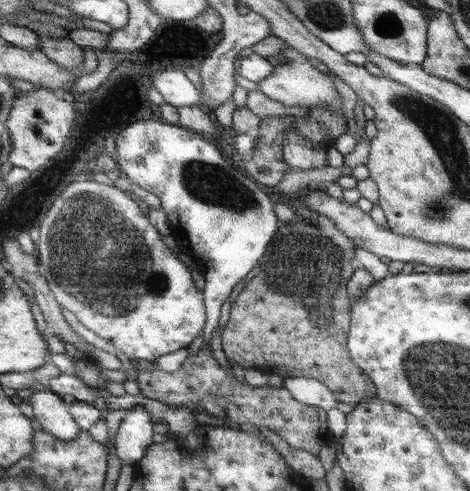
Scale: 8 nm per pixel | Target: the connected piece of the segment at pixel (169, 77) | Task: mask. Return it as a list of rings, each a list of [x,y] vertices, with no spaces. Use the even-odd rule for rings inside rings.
[[[166,68],[154,78],[152,84],[163,95],[165,102],[172,106],[201,106],[200,90],[180,68]]]

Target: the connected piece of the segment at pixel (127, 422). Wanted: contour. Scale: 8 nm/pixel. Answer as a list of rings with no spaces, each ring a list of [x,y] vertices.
[[[134,405],[125,411],[114,437],[114,452],[123,465],[134,466],[144,458],[146,449],[153,444],[154,422],[146,406]]]

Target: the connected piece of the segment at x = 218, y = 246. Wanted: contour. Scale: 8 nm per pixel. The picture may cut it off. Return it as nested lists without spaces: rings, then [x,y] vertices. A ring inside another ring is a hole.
[[[140,120],[124,130],[115,138],[118,165],[133,183],[156,195],[161,201],[161,209],[167,214],[172,228],[171,238],[197,261],[205,278],[204,298],[207,301],[207,326],[201,346],[210,349],[212,332],[218,326],[220,307],[230,296],[234,286],[244,279],[264,256],[266,246],[275,238],[278,217],[270,196],[266,196],[256,182],[246,178],[240,170],[226,162],[222,152],[210,144],[200,134],[156,120]]]

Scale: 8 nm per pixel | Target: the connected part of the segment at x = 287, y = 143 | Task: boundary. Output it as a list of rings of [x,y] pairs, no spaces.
[[[283,132],[286,138],[283,141],[284,163],[291,168],[310,170],[328,166],[326,149],[314,149],[303,137],[294,132]]]

